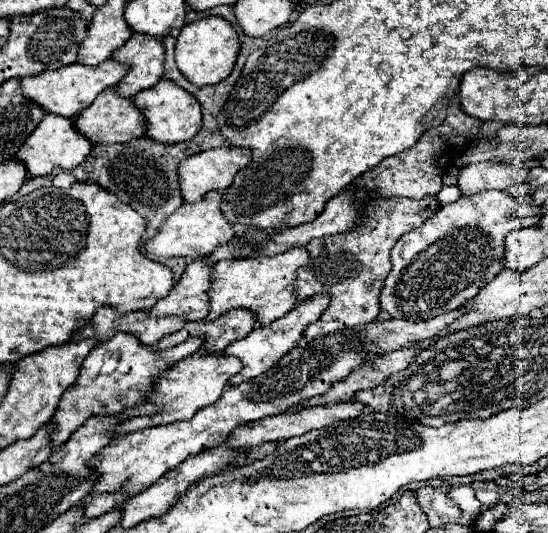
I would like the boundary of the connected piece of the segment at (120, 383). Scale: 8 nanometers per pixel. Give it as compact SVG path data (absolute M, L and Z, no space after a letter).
M116 334L104 344L98 344L90 350L90 354L84 358L80 374L76 382L62 394L62 400L58 404L58 410L54 418L50 420L50 428L54 430L50 436L50 444L58 448L68 440L68 436L82 426L90 416L96 414L118 414L124 408L130 408L138 402L144 402L144 394L154 386L154 380L174 366L178 360L184 360L186 356L194 354L202 346L200 338L186 340L174 348L154 352L150 346L144 346L140 340L134 340L130 334Z

